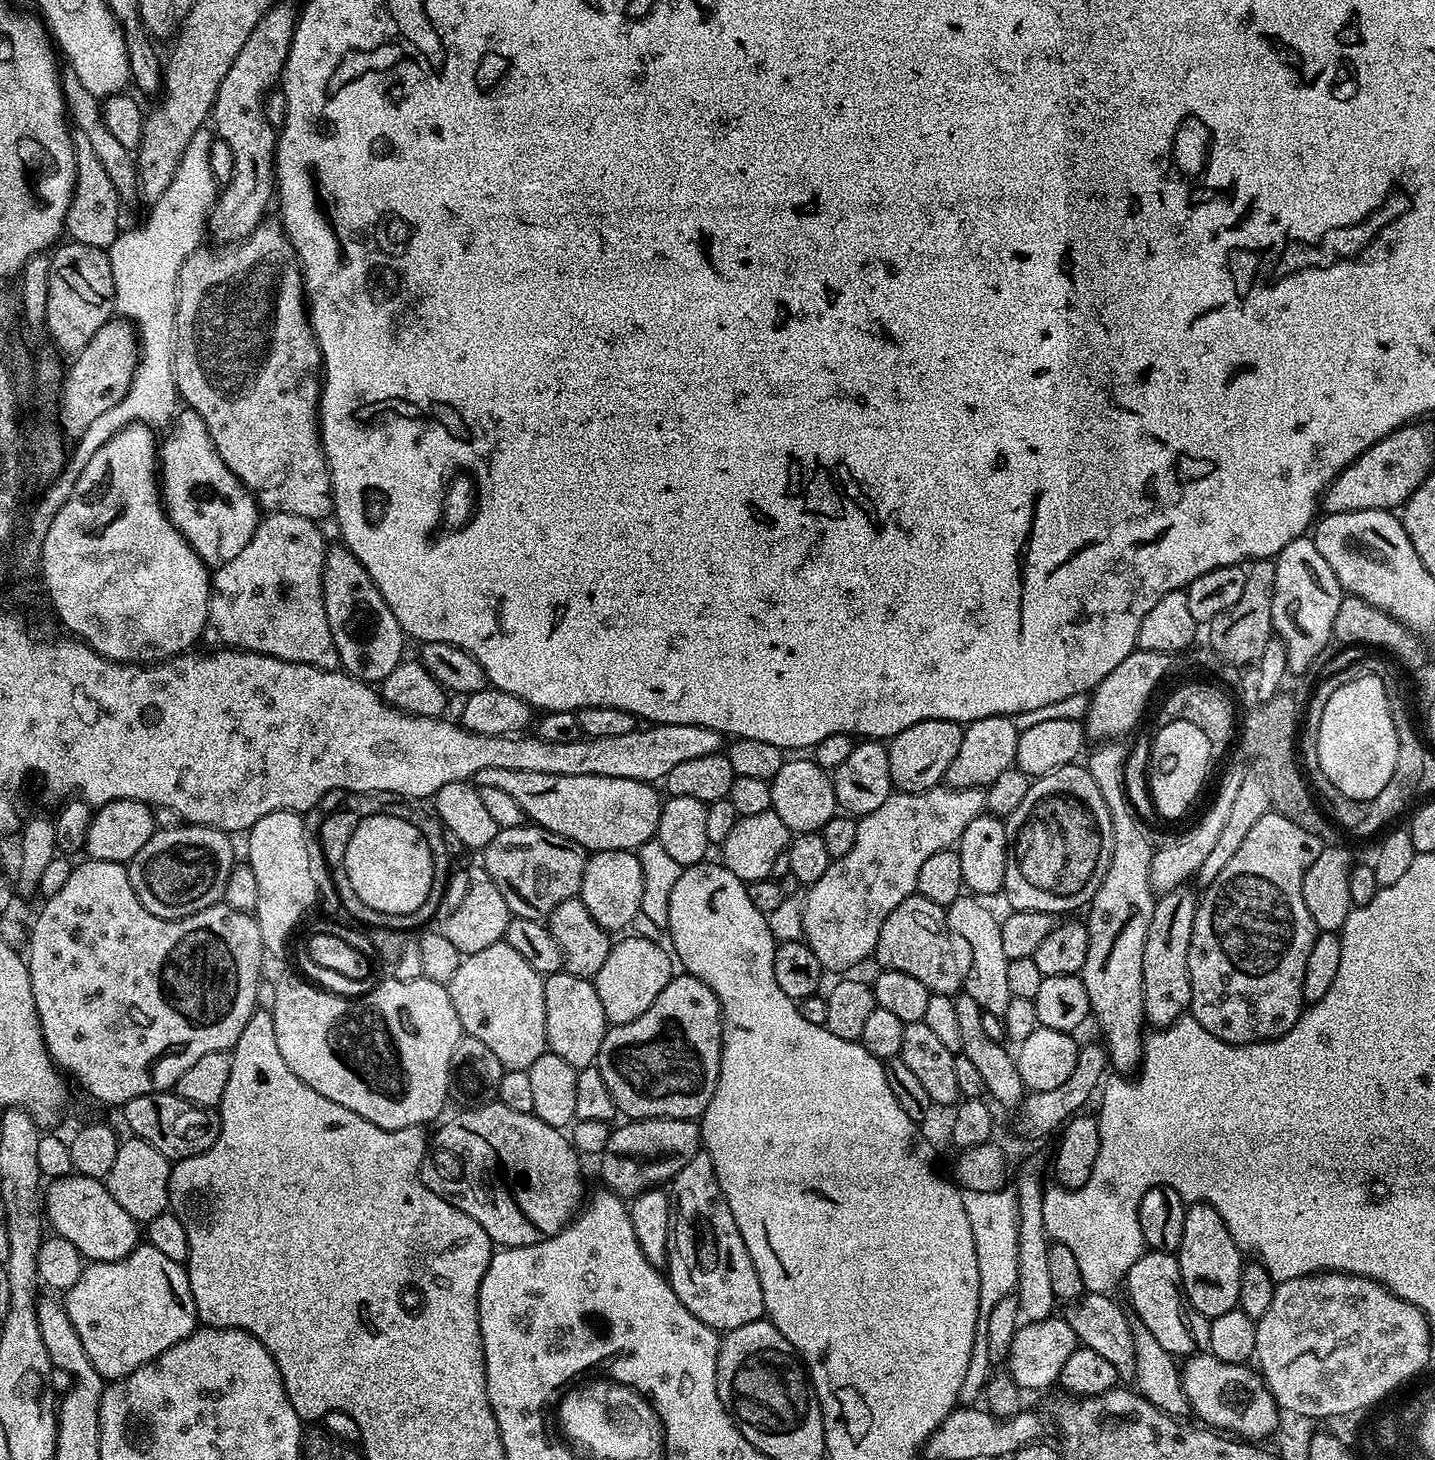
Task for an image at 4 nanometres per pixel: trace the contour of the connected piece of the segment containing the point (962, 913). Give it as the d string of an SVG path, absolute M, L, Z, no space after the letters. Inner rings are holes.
M961 894L952 904L947 905L945 916L948 928L970 950L970 962L965 969L962 985L965 995L974 999L974 1002L984 1012L1002 1016L1011 1000L1007 985L1008 959L1003 953L1000 920L995 917L977 897L970 894Z

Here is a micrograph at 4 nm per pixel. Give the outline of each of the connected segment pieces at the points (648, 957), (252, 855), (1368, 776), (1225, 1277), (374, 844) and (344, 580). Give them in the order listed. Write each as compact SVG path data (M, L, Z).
M628 936L625 940L617 939L612 945L610 954L606 954L606 962L602 970L594 978L598 999L602 1002L602 1010L606 1010L609 1025L634 1022L650 1006L654 1006L654 998L666 990L674 975L674 960L669 949L644 936Z
M275 812L266 814L266 818L258 818L254 826L248 829L248 856L246 862L254 870L254 879L258 881L258 906L254 913L258 922L258 930L262 934L265 953L269 957L280 956L288 944L288 935L292 927L300 920L300 915L315 904L333 903L334 893L329 870L320 850L320 841L313 829L304 825L305 817L298 812Z
M1380 677L1357 678L1331 695L1318 726L1318 762L1322 766L1322 774L1326 774L1326 778L1330 778L1330 782L1342 790L1342 794L1365 802L1372 800L1376 794L1382 794L1382 786L1390 782L1398 762L1398 734L1394 730L1392 706L1388 703L1388 695Z
M1199 1202L1189 1203L1185 1207L1178 1259L1184 1293L1198 1314L1211 1318L1238 1307L1246 1260L1217 1209Z
M378 813L360 816L345 856L346 877L366 906L385 914L410 914L426 902L435 867L427 838L411 819Z
M336 542L333 548L331 545L324 553L324 605L340 668L349 676L376 686L405 659L403 626L398 618L394 618L390 606L386 606L386 598L382 598L362 562L358 562L350 549L340 542Z

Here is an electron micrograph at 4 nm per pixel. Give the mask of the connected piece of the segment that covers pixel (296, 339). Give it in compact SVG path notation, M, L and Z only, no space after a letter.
M268 218L261 222L245 240L212 246L201 246L190 253L186 262L182 262L182 270L178 274L176 287L176 345L174 346L174 382L179 399L187 407L194 409L206 422L206 430L226 466L240 481L248 487L248 491L256 498L257 504L265 513L285 512L298 514L302 518L310 518L317 522L333 515L332 483L328 474L328 463L324 457L324 448L320 444L320 385L322 383L322 361L320 347L312 333L312 324L308 321L304 277L301 273L296 252L288 241L283 227L275 219Z

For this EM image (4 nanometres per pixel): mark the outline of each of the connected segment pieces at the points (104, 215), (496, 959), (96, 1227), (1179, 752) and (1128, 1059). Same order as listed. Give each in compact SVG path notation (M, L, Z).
M78 130L73 131L72 145L76 159L76 185L64 226L67 235L75 243L107 250L115 240L120 239L122 201L120 195L114 190L114 182L110 182L110 177L102 167L98 154L94 154L94 146L90 146L86 134L82 134Z
M505 940L494 942L490 946L486 946L486 950L478 950L477 952L469 952L461 959L454 978L450 978L447 984L447 990L450 994L450 1002L454 1002L454 1014L458 1014L458 1022L462 1029L463 1035L478 1038L478 1042L483 1042L490 1051L498 1058L498 1062L502 1062L502 1066L506 1070L514 1072L522 1072L528 1069L534 1062L538 1062L540 1055L545 1052L548 1047L548 1039L546 1038L546 1002L544 1001L544 976L534 970L534 966L530 966L530 962L526 962L526 958L522 958L514 949L507 944Z
M75 1174L53 1180L43 1193L42 1208L47 1223L52 1223L51 1231L74 1242L76 1249L88 1262L114 1262L126 1258L142 1236L141 1229L140 1232L136 1229L139 1228L138 1221L130 1218L130 1214L126 1214L126 1210L122 1210L122 1206L114 1202L108 1185L103 1180Z
M1170 722L1157 727L1152 740L1152 753L1148 756L1148 788L1152 791L1152 804L1160 816L1176 820L1188 812L1188 807L1196 800L1196 795L1204 788L1208 776L1208 763L1214 753L1206 734L1190 722Z
M1119 739L1100 742L1092 753L1087 753L1086 767L1090 778L1098 790L1102 790L1102 798L1106 802L1106 810L1110 810L1112 823L1112 857L1110 866L1094 894L1092 903L1087 905L1086 923L1088 925L1088 945L1086 946L1086 962L1084 969L1078 974L1086 986L1086 994L1090 998L1091 1015L1096 1016L1096 1024L1100 1027L1104 1049L1108 1051L1108 1063L1117 1073L1132 1074L1140 1067L1144 1058L1144 1037L1146 1021L1144 1018L1144 987L1142 986L1142 950L1146 946L1146 934L1150 930L1150 918L1154 914L1157 897L1150 882L1150 862L1154 851L1154 843L1148 837L1142 821L1136 817L1132 804L1128 801L1128 748Z

